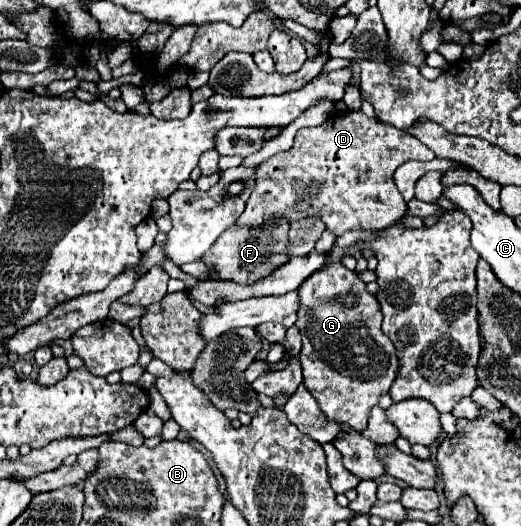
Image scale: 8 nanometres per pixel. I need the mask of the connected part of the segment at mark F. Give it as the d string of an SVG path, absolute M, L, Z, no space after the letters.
M266 223L262 227L228 227L214 247L202 255L202 263L210 269L210 279L222 279L222 281L234 281L234 283L256 283L258 279L264 279L270 275L270 271L276 271L290 259L288 253L288 231L290 223Z

